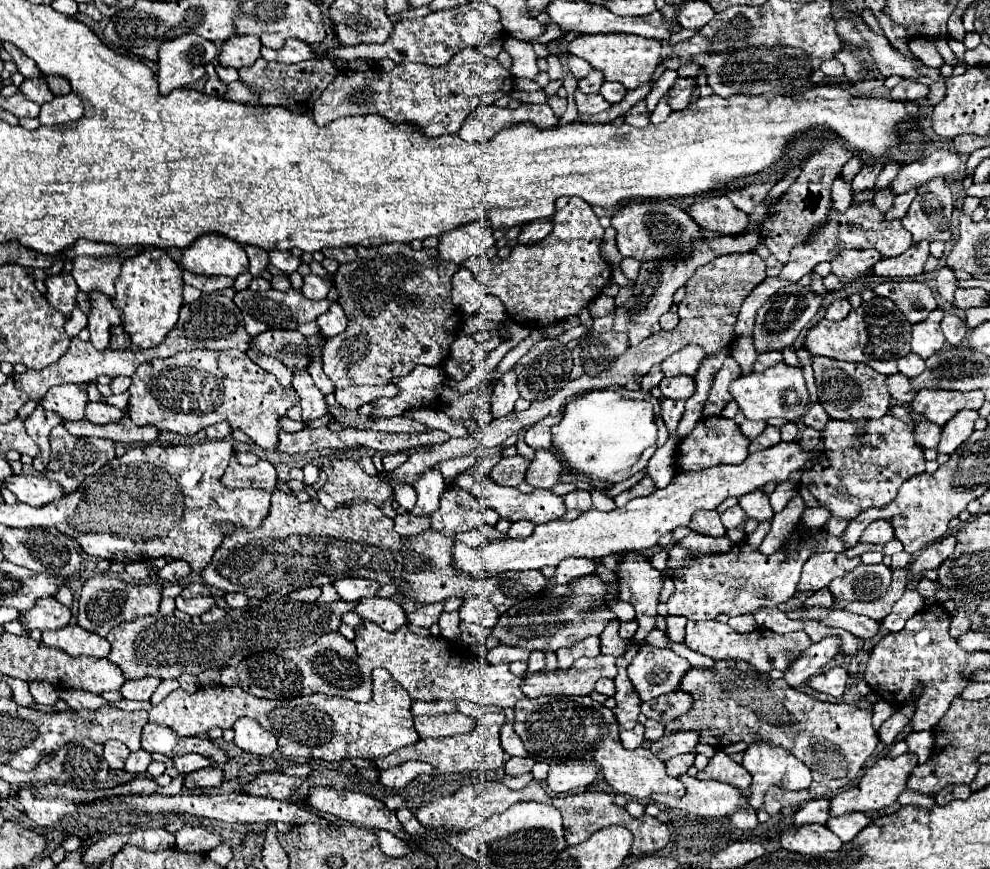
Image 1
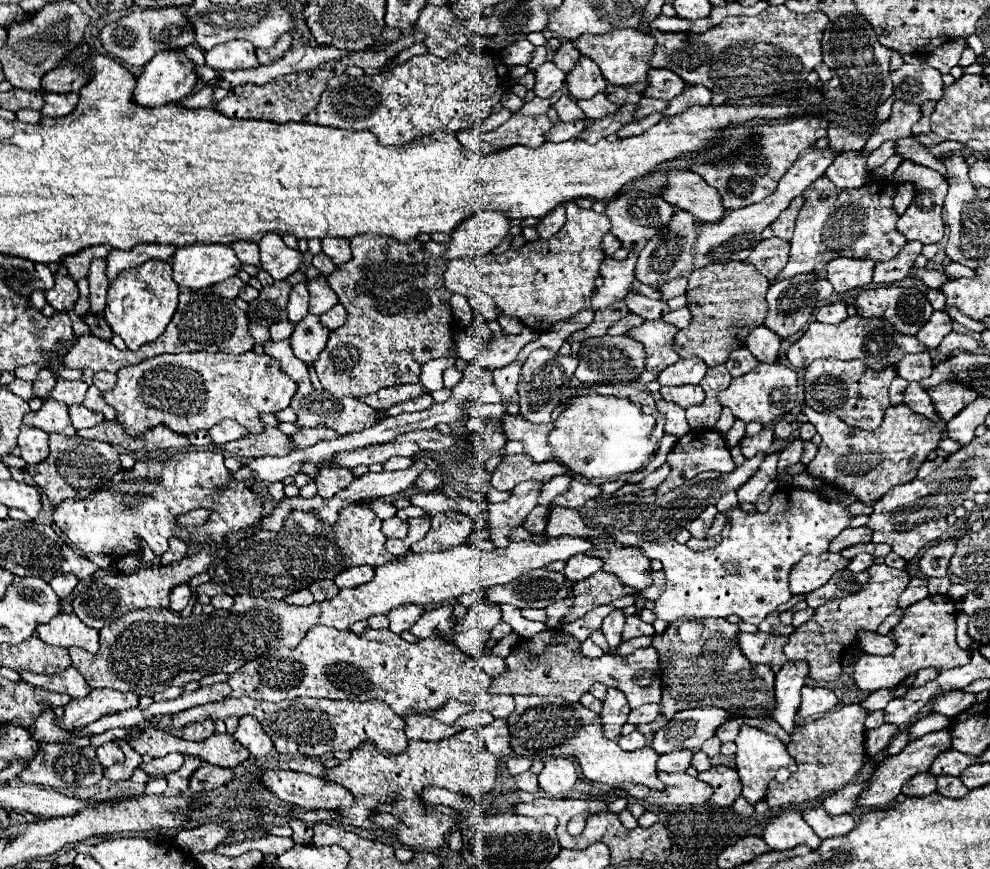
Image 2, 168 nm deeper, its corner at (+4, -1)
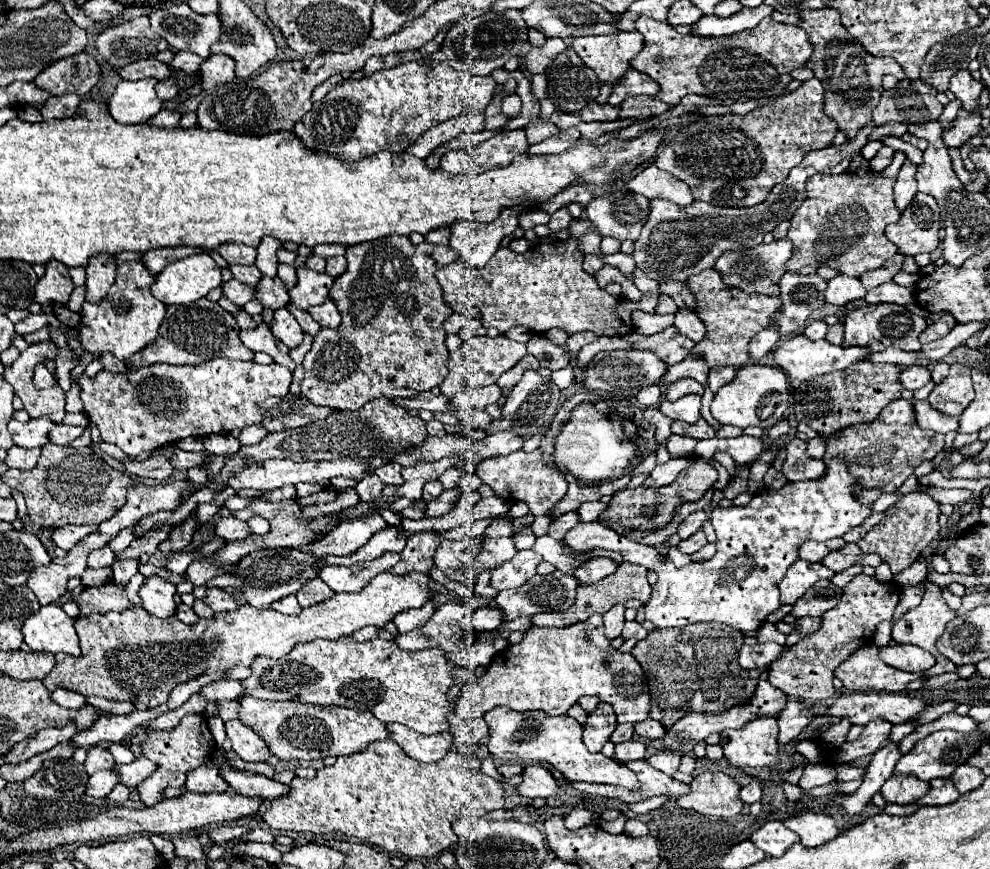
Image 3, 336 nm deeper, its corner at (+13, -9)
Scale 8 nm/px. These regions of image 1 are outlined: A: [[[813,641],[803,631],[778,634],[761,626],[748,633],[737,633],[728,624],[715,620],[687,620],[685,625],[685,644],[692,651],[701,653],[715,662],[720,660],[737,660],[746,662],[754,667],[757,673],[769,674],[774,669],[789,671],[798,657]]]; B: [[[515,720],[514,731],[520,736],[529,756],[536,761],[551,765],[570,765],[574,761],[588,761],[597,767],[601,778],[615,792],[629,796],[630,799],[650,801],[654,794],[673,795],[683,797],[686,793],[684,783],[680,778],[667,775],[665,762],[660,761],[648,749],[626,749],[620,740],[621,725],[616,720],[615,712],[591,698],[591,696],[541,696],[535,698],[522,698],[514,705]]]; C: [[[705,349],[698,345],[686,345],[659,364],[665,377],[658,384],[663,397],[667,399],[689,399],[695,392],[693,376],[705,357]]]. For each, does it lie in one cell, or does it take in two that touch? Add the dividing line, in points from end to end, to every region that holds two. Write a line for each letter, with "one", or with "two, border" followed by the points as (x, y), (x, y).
A: one
B: one
C: two, border (692, 376), (676, 374), (665, 377)

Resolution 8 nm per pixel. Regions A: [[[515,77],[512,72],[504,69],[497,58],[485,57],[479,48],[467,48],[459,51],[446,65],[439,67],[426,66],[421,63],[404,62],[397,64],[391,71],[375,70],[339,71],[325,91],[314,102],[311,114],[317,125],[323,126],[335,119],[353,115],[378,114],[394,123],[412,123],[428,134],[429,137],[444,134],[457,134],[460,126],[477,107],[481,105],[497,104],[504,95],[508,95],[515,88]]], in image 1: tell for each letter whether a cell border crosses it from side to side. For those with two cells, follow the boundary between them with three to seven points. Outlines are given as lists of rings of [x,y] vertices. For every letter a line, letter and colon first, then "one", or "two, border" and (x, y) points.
A: one

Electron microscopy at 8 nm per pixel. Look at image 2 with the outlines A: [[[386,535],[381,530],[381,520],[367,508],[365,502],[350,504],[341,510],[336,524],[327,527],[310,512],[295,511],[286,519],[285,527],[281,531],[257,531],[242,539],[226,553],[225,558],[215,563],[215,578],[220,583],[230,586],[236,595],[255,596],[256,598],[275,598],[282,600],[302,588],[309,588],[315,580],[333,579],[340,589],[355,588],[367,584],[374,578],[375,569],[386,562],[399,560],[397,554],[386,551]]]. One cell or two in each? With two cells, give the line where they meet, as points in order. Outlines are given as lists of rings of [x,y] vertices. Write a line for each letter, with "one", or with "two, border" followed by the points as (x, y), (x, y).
A: two, border (374, 569), (369, 564), (354, 565), (342, 569), (332, 578)

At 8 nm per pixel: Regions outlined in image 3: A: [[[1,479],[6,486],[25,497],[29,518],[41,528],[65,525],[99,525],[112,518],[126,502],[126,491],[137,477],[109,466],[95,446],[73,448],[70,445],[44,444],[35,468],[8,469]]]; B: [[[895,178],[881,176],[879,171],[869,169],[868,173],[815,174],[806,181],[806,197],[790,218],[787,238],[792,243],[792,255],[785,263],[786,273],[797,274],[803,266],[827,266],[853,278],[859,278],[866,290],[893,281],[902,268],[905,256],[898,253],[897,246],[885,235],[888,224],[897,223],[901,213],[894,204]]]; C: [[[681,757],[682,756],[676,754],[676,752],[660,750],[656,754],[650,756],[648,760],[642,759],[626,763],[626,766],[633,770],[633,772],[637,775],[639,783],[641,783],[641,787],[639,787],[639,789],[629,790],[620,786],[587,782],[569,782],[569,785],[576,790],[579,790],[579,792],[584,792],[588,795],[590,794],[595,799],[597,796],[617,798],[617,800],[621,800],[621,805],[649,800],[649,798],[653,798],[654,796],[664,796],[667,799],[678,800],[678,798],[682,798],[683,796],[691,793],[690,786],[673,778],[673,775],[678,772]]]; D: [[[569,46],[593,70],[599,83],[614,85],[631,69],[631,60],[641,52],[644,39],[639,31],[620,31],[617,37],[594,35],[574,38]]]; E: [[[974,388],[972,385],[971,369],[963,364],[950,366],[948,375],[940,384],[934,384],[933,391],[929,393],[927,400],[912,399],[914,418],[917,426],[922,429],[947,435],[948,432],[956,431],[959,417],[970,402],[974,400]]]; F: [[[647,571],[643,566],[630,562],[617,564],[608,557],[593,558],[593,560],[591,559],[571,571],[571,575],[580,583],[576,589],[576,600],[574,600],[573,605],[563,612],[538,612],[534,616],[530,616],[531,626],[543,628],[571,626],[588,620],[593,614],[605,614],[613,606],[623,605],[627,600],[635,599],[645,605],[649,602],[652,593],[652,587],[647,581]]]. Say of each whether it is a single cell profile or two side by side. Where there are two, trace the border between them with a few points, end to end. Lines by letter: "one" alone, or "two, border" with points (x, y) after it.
A: one
B: two, border (897, 253), (889, 257), (878, 267), (865, 271), (858, 277)
C: two, border (645, 761), (659, 769), (672, 777)
D: one
E: two, border (927, 400), (938, 411), (958, 417)
F: two, border (618, 564), (614, 571), (596, 582), (580, 585)

